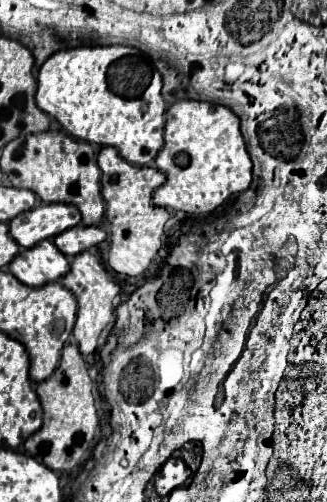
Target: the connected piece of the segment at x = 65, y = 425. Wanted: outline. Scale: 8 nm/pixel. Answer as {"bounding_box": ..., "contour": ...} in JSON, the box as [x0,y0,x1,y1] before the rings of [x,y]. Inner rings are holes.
{"bounding_box":[23,344,99,470],"contour":[[[69,344],[63,350],[63,358],[57,370],[47,380],[39,382],[35,390],[41,400],[45,418],[41,430],[27,438],[23,446],[33,458],[45,462],[45,466],[49,466],[51,470],[71,470],[83,460],[85,452],[91,452],[93,438],[99,426],[99,416],[91,394],[93,382],[89,376],[89,368],[75,344]]]}

